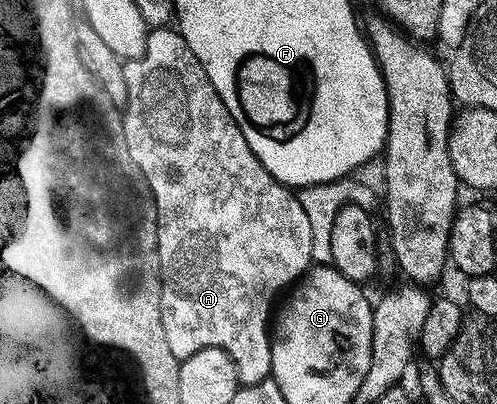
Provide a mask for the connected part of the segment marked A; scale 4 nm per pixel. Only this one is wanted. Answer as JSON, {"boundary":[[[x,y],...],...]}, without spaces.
{"boundary":[[[170,26],[153,29],[146,37],[146,53],[135,60],[125,61],[123,72],[124,80],[127,82],[128,98],[122,117],[122,129],[128,154],[141,172],[143,181],[148,185],[148,191],[158,213],[158,255],[162,258],[170,256],[170,272],[174,275],[171,280],[168,280],[168,287],[162,297],[162,333],[168,342],[168,350],[172,350],[174,357],[181,362],[205,348],[219,348],[233,358],[238,371],[239,385],[258,384],[270,376],[272,343],[270,307],[274,304],[274,295],[282,291],[285,293],[307,271],[308,265],[314,260],[312,230],[308,226],[304,206],[300,206],[297,195],[276,178],[272,178],[272,174],[268,174],[260,158],[256,158],[240,126],[232,118],[228,106],[224,106],[220,94],[216,94],[204,66],[200,66],[196,54],[192,54],[181,32]]]}

